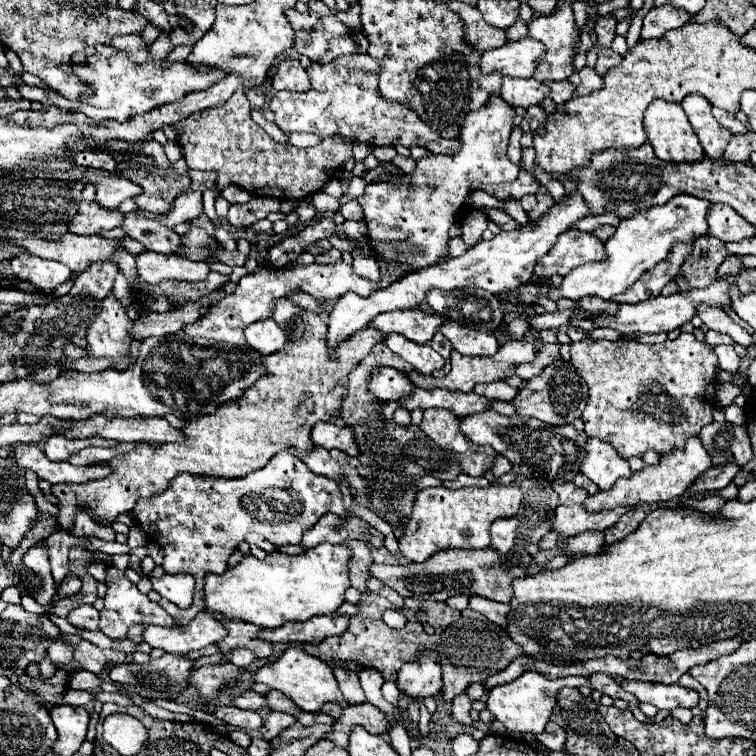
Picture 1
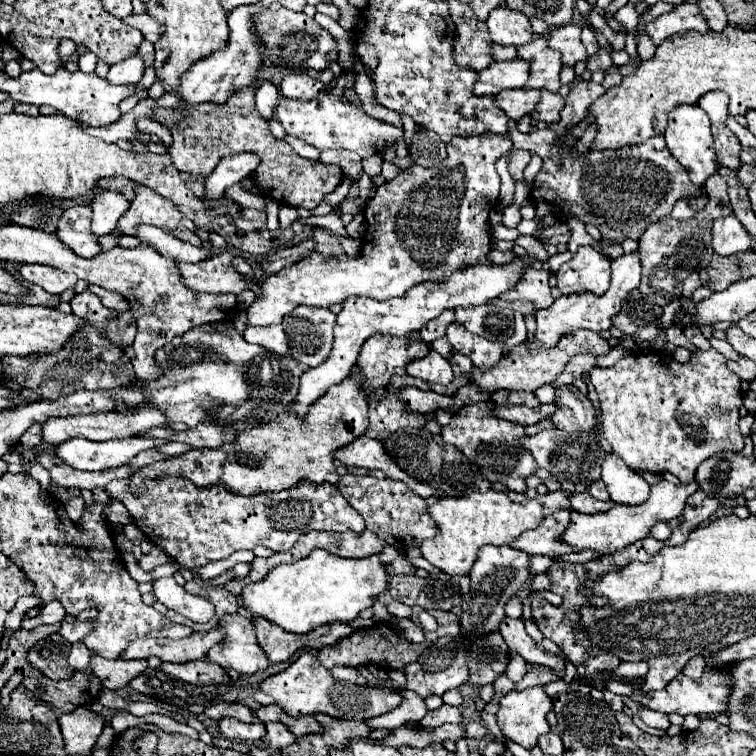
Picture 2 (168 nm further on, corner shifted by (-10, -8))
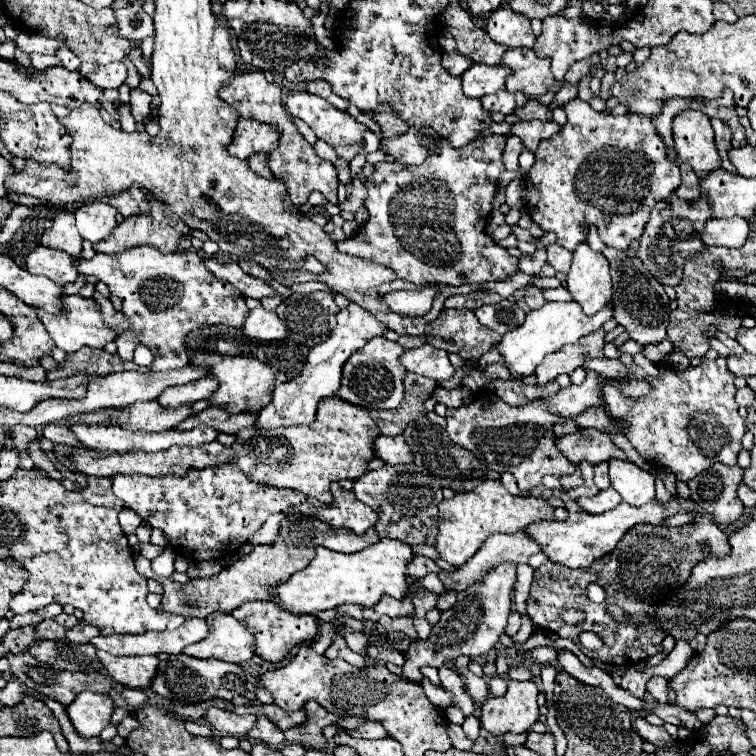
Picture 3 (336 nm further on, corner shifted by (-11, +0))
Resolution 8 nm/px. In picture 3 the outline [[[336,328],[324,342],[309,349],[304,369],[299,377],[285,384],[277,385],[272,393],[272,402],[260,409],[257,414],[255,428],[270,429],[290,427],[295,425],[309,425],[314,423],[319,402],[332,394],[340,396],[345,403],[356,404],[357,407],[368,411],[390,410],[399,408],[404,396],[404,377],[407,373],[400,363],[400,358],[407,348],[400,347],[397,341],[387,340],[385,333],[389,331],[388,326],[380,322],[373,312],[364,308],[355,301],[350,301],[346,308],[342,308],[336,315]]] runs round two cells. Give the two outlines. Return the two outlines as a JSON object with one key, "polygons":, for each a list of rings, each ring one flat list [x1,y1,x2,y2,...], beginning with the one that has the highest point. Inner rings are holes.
{"polygons":[[[350,301,336,315,336,328,324,342,309,349,304,369,299,377,285,384,277,385,272,393,272,402,260,409,257,414,255,428,270,429,309,425,314,423,319,402,332,394,337,394,341,386,341,376,344,364,352,353,363,348,368,340,376,336,385,336,388,326,380,322,373,312,355,301]],[[385,336,372,337,362,349,348,357,342,370,337,396,345,403,356,404,368,411,399,408,405,393,403,381,407,373,400,358,406,350,407,348,400,347,400,343,387,340]]]}

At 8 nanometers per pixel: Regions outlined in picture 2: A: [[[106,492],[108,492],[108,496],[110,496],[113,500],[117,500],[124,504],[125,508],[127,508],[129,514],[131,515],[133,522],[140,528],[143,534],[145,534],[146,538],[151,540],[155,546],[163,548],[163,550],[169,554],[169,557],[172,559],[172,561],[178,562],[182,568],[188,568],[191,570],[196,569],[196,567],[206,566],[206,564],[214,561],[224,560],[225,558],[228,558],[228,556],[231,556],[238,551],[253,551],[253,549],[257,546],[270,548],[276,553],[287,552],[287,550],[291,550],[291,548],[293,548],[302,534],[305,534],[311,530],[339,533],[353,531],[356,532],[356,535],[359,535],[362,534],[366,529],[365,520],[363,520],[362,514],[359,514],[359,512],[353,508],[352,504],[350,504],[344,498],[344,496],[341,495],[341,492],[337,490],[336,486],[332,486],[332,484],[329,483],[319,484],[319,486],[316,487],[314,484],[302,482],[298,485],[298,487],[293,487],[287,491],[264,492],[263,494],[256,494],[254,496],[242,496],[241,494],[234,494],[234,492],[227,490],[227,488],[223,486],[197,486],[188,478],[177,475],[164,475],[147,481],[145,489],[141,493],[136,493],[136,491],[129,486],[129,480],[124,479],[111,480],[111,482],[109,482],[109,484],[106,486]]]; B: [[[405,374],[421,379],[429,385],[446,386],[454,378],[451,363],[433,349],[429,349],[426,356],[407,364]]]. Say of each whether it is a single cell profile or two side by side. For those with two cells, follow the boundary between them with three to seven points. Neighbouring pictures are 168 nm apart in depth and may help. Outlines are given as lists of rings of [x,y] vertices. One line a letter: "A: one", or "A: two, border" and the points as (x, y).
A: one
B: one

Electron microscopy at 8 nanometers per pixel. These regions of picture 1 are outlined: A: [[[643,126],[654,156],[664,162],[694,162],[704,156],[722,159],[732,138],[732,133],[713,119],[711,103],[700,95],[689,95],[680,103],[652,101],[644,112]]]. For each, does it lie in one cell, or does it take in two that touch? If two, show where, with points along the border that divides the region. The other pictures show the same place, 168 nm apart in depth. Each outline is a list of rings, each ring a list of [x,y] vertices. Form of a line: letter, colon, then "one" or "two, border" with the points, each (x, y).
A: two, border (680, 103), (692, 129), (706, 155)

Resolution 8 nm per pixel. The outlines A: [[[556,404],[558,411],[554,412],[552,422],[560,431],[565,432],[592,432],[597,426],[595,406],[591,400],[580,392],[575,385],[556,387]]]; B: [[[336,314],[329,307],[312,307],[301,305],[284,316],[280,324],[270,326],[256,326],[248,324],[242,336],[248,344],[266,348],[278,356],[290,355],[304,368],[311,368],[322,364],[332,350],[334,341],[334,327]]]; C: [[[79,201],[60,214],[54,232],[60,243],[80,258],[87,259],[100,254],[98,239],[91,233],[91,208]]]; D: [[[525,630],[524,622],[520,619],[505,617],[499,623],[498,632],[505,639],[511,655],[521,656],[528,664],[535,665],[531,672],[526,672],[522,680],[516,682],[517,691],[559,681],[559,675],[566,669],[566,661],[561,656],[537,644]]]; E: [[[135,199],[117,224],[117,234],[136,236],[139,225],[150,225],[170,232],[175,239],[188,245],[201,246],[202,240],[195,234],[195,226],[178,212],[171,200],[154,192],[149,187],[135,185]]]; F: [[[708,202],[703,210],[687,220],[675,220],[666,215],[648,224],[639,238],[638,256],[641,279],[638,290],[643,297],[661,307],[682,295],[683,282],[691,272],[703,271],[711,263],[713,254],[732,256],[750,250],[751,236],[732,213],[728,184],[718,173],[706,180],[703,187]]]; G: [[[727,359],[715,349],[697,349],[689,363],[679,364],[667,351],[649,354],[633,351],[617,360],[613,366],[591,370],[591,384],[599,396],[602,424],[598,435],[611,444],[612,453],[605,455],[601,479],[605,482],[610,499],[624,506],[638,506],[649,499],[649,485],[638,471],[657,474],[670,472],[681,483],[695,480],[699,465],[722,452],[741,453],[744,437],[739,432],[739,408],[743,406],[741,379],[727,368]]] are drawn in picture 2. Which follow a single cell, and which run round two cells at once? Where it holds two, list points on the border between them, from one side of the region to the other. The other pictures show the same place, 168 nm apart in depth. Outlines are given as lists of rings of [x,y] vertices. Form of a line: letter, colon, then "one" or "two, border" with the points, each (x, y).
A: one
B: two, border (280, 322), (286, 338), (289, 354)
C: one
D: two, border (535, 666), (547, 667), (559, 674)
E: one
F: two, border (731, 212), (729, 215), (720, 216), (711, 224), (710, 246), (714, 252)
G: two, border (612, 453), (625, 462), (637, 471)

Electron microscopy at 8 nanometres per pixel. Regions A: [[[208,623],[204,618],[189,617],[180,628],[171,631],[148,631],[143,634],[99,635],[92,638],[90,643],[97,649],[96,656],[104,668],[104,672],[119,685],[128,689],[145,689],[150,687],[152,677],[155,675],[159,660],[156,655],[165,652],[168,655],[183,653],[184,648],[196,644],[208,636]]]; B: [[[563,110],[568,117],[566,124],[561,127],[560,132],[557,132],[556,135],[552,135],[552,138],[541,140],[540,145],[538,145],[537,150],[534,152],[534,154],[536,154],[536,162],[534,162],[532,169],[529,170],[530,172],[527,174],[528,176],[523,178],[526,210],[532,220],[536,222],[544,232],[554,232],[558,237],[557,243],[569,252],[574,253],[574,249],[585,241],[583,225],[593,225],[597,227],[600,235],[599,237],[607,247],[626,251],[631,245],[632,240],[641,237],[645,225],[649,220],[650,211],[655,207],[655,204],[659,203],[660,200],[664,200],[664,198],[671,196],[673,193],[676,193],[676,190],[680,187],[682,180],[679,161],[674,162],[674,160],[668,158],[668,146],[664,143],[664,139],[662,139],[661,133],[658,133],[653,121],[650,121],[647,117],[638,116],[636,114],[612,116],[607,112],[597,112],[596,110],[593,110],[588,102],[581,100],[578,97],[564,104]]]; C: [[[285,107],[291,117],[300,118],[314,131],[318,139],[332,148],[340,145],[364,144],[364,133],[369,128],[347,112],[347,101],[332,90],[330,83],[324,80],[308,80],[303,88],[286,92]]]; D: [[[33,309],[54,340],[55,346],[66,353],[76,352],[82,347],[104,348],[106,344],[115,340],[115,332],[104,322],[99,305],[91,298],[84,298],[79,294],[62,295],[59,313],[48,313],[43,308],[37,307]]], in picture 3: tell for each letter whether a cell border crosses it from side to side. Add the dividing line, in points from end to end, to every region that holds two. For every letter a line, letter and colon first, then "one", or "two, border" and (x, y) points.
A: two, border (97, 649), (104, 649), (114, 655), (155, 655)
B: one
C: two, border (303, 88), (312, 94), (319, 95), (339, 109), (346, 111)
D: one

